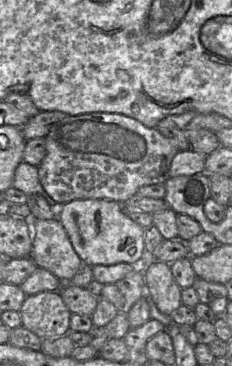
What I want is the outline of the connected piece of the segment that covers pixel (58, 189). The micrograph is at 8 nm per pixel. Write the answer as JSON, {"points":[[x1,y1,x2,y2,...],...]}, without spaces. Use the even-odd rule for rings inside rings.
{"points":[[89,113,62,118,51,125,48,134,45,136,46,154,38,166,38,178,46,194,58,205,63,205,72,200,78,199,106,199,117,201,121,204,134,196,140,187,152,184,164,184,168,178,168,171,172,158,180,149,170,139,162,136,155,127,147,127,138,120,119,113]]}

